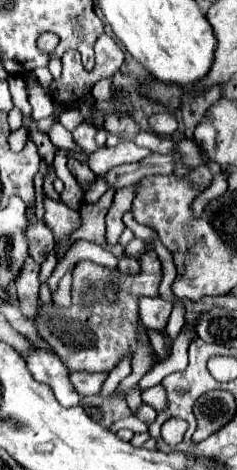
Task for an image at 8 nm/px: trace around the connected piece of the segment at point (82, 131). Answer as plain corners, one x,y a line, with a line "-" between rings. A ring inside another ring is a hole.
78,125
76,129
74,129
74,139
88,151
88,153
92,153
92,151
96,151
98,147
96,147
96,143
94,143
94,135
96,135
96,129
92,127
92,125

